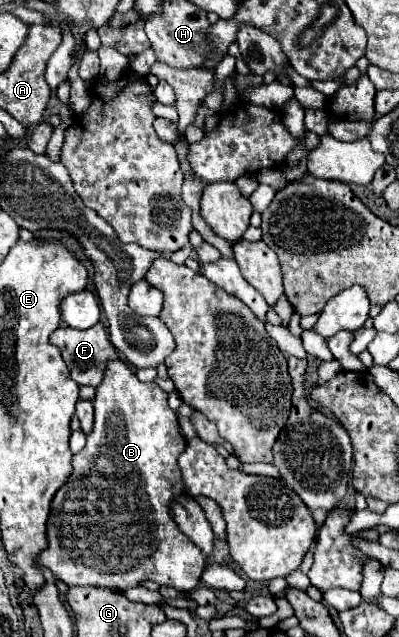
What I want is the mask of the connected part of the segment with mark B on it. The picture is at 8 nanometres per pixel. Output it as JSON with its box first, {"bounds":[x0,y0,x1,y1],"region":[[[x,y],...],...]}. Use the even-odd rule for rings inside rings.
{"bounds":[40,358,206,592],"region":[[[122,358],[110,360],[94,398],[96,422],[86,446],[74,454],[74,472],[56,492],[48,518],[48,548],[40,562],[68,586],[98,586],[126,590],[152,580],[160,586],[190,592],[198,586],[206,558],[188,536],[180,532],[168,512],[168,504],[182,494],[178,456],[186,448],[178,418],[168,406],[168,394],[156,382],[140,382]]]}

